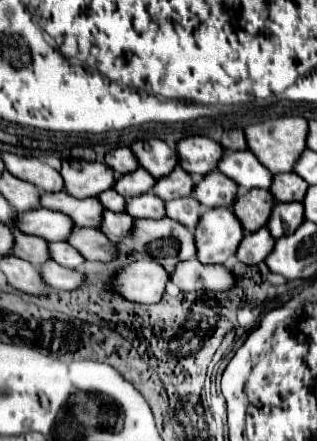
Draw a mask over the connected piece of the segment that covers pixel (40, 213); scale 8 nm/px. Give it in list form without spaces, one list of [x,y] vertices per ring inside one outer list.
[[[40,208],[40,210],[30,210],[20,216],[18,228],[26,234],[40,236],[48,242],[62,242],[68,240],[68,236],[74,230],[74,220],[62,212]]]

